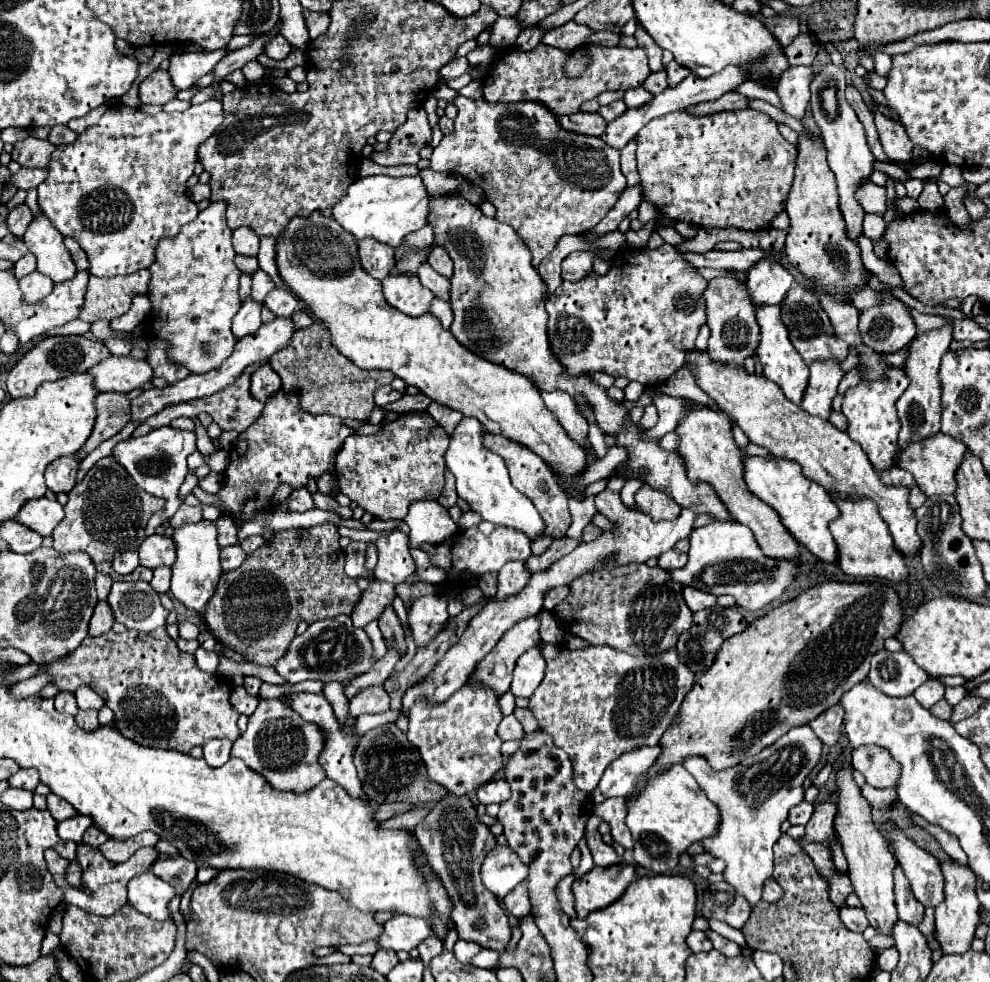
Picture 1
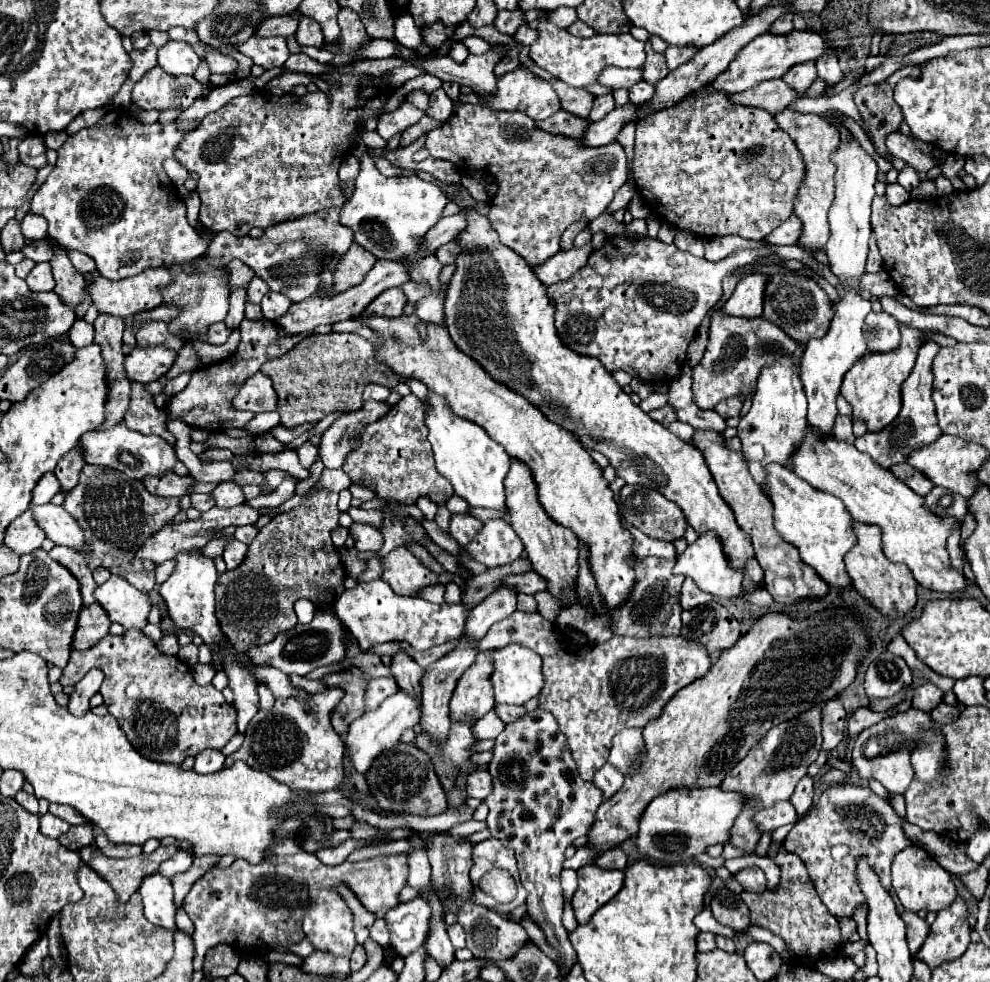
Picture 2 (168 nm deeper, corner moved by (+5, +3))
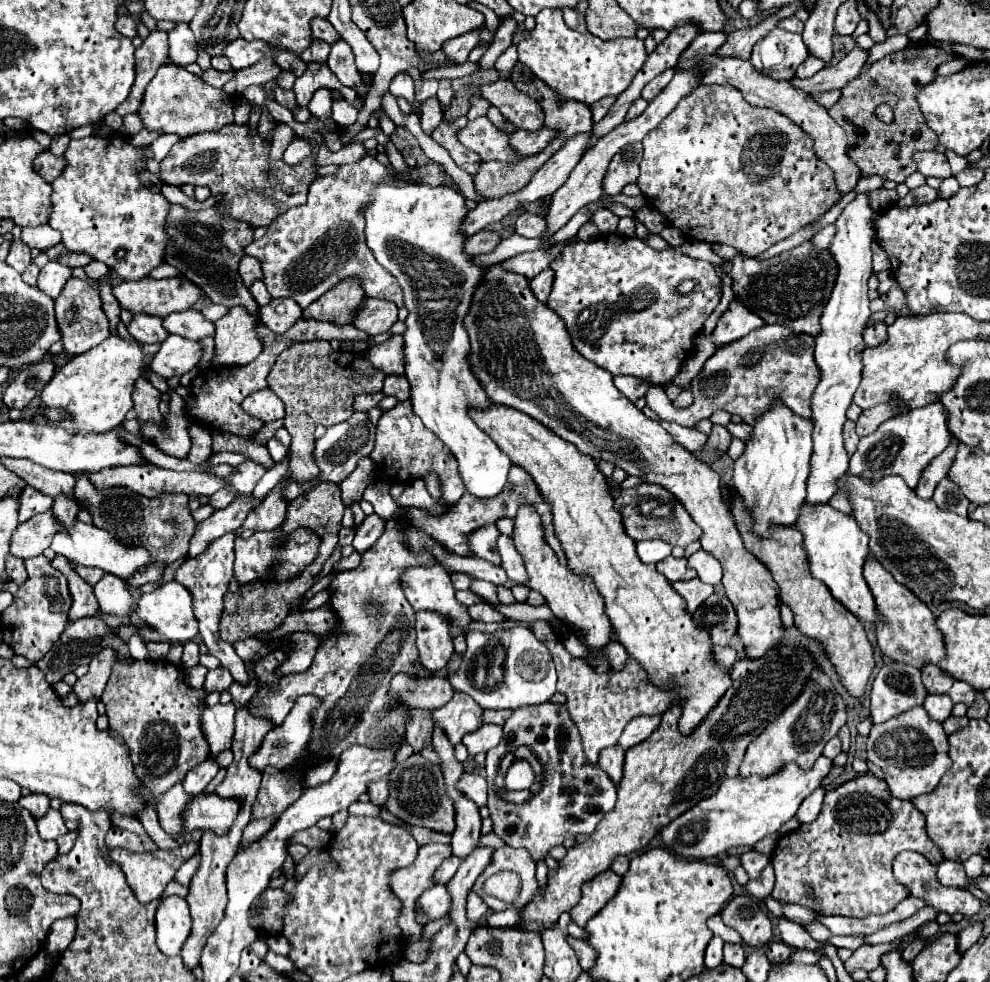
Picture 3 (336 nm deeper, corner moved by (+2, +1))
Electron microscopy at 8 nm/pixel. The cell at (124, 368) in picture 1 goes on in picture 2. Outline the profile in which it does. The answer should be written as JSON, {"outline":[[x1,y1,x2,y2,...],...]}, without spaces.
{"outline":[[135,347,125,355,125,371,129,381,151,383,163,377,175,363,177,353,169,347]]}

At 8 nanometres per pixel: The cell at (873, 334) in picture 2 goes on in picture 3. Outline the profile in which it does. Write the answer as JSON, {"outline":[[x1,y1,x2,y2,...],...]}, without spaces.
{"outline":[[878,321,864,329,864,341,868,347,882,345,886,339,888,339,888,325,884,321]]}

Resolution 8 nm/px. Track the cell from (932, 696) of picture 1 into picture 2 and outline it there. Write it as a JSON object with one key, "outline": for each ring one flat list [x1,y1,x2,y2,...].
{"outline":[[925,683,913,695,913,707,927,711,927,713,933,711,941,701,943,701,943,691,939,687,935,687,933,683]]}

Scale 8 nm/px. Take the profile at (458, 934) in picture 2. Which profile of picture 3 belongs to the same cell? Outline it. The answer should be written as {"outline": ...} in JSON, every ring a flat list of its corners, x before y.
{"outline":[[470,893,468,895,468,913,466,913,466,917,470,921,478,923,486,915,486,911,488,911,488,905,476,893]]}

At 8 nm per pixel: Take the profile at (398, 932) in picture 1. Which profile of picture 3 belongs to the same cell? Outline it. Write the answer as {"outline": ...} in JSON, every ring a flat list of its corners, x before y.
{"outline":[[434,885,432,889,424,891,420,901,416,901,416,909,424,905,424,913,428,913,428,921,436,921,446,915,450,909,450,895,444,885]]}

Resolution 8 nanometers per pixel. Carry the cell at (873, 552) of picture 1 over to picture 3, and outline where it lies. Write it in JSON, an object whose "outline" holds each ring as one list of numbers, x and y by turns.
{"outline":[[868,555,866,563,864,563,864,579,866,579,866,583,874,595,874,603,876,603,878,647,890,659,908,663,918,669,926,663,938,663,940,659,944,659,946,649,944,649,942,633,938,631,938,627,934,623,934,615,928,609,928,605,924,605,914,593,910,593,906,585,900,585,898,581,894,581,894,577,872,555]]}

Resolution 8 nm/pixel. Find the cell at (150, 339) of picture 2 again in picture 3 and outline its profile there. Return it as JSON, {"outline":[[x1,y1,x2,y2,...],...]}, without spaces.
{"outline":[[134,315,128,331,138,343,162,343,168,337,168,331,162,327,162,319,148,315]]}

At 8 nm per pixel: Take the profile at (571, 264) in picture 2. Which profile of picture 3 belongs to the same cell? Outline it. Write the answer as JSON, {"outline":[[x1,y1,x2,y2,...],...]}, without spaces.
{"outline":[[548,267,548,269,540,271,538,277,534,277,534,279,530,281,530,289,532,289,532,293,538,297,538,301,546,303,546,299,548,299,548,295,550,295,550,289,552,289,552,269]]}

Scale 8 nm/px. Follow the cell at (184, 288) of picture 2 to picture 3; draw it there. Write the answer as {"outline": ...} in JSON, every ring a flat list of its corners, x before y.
{"outline":[[208,303,206,307,202,307,202,315,208,319,208,321,218,321,220,317,224,317,228,313,228,309,224,309,224,305,214,305,214,303]]}

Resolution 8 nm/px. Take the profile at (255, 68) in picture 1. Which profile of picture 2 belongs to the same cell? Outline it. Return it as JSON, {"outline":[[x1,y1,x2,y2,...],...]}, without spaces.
{"outline":[[209,51,207,55,205,55,205,59,207,59,207,63,209,63,209,69,211,69,211,73,219,73,219,75,223,75,223,73,235,73,235,69,237,69,237,61,233,59,233,57,229,57,229,55,213,55,213,51]]}

